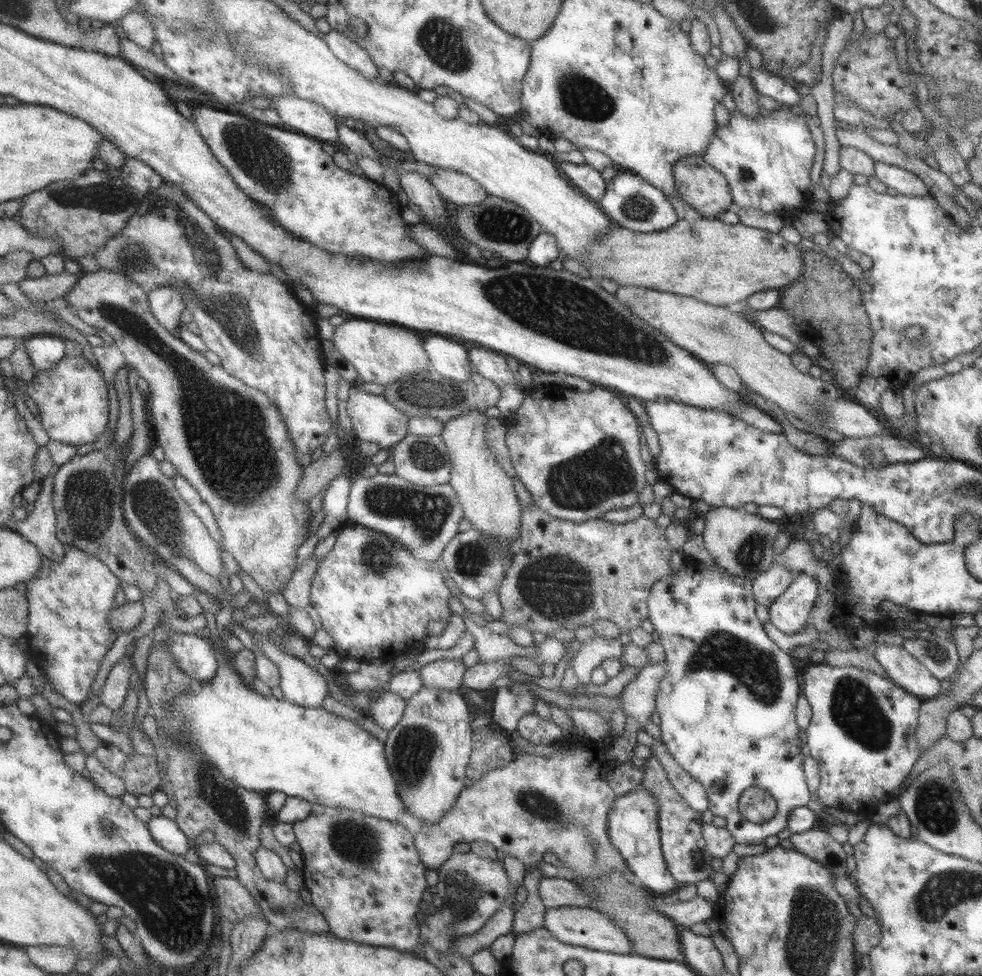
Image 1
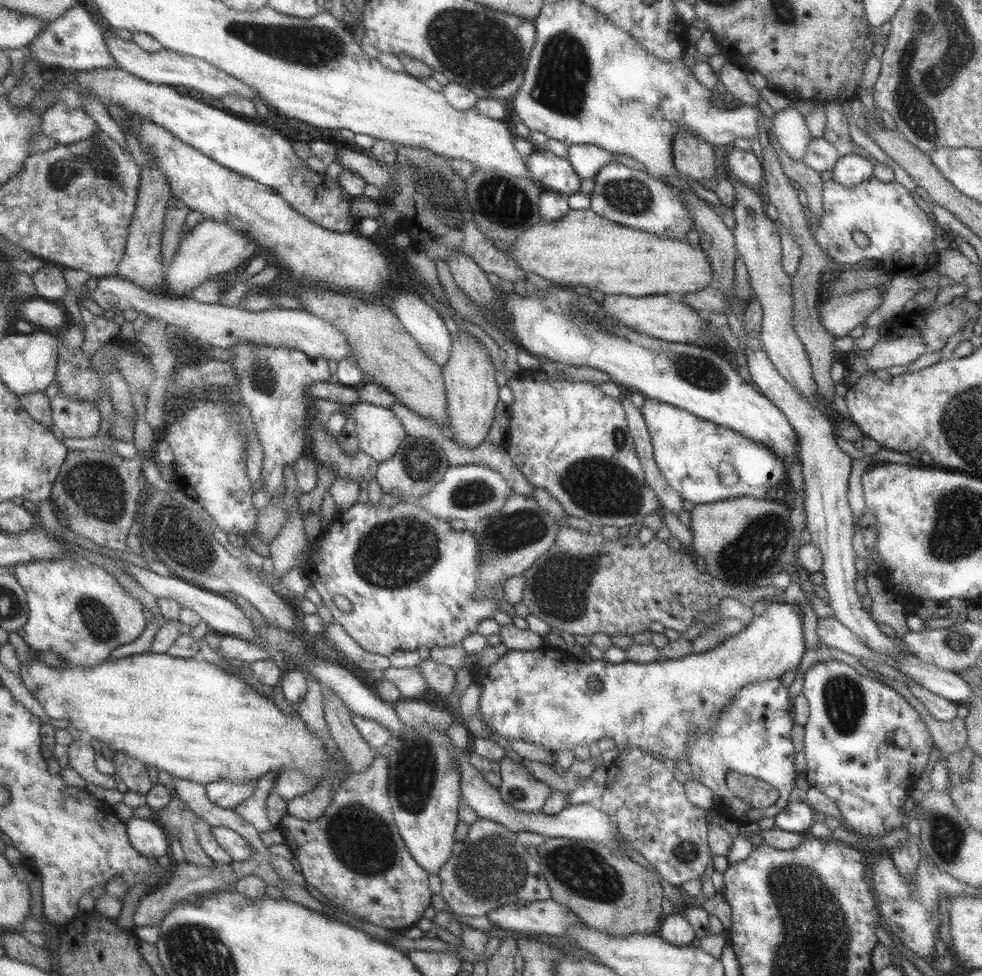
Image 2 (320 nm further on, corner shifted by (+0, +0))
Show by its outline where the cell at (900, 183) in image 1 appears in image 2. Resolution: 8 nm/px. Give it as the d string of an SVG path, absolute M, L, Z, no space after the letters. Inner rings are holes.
M839 155L835 164L830 168L832 180L841 186L853 187L872 176L873 162L860 155Z

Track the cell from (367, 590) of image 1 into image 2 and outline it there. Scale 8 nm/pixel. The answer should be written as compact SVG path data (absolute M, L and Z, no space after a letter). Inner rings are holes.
M407 501L395 504L389 508L379 504L374 505L370 502L364 504L357 502L355 505L333 515L332 520L326 526L326 530L322 530L321 535L314 542L312 552L307 560L305 560L302 569L305 578L310 580L310 584L318 592L322 604L328 608L335 623L339 623L343 630L363 650L392 658L394 650L416 651L418 646L426 646L428 649L435 646L460 646L464 636L476 632L478 622L486 618L492 618L493 612L498 609L497 600L505 601L502 587L503 582L501 584L497 583L484 599L472 599L473 594L478 590L478 582L476 581L476 576L478 576L478 556L480 556L480 552L473 531L468 527L462 530L454 530L447 521L438 519L436 516L428 513L421 505L415 505L414 502ZM334 594L339 594L339 596L344 596L349 600L352 608L348 613L339 612L337 607L335 607L331 599Z

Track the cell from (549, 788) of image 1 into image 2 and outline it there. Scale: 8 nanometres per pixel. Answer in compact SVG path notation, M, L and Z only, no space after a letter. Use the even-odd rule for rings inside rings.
M506 757L499 762L499 767L500 785L497 789L501 800L515 810L540 811L553 788L533 778L524 767Z

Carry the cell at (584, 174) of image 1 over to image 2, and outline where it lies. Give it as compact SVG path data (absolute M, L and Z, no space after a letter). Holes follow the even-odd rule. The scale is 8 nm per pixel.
M533 149L523 161L530 180L547 190L566 196L579 190L579 177L566 158L559 158L549 150Z

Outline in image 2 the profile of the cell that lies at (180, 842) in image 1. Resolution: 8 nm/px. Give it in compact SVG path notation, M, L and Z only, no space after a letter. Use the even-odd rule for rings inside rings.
M129 817L125 831L132 847L145 858L159 858L169 851L169 837L153 818Z

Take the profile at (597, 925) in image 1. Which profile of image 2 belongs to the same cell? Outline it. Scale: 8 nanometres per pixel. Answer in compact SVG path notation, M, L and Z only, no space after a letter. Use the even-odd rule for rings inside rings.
M550 898L527 901L522 906L515 905L514 901L505 903L490 910L486 917L494 926L503 930L515 930L519 934L535 932L563 936L574 924L583 924L566 906L557 904Z

